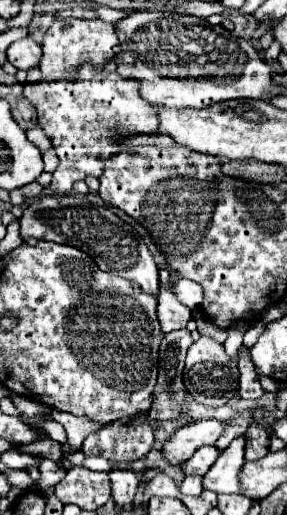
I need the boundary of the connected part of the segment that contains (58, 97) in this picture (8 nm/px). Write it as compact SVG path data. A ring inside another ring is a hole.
M81 66L79 76L85 76L77 82L41 82L41 84L25 84L25 98L35 106L39 114L39 126L45 130L47 138L53 142L53 148L59 156L59 166L53 172L53 180L49 190L53 194L67 194L73 188L73 182L83 180L87 176L101 176L103 162L121 152L117 144L131 136L157 136L159 134L159 120L155 114L155 106L149 104L139 94L137 80L125 80L119 74L105 74L103 70L95 70L93 66Z

